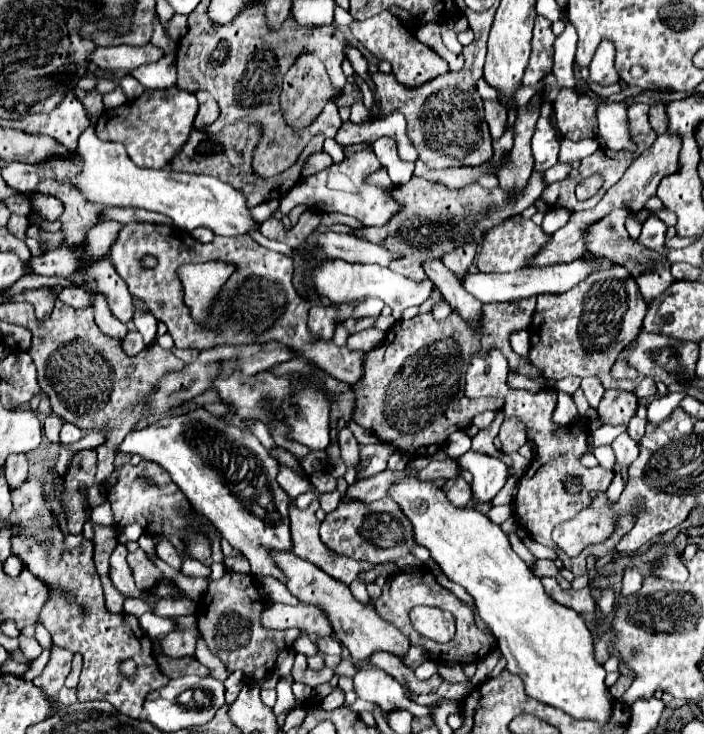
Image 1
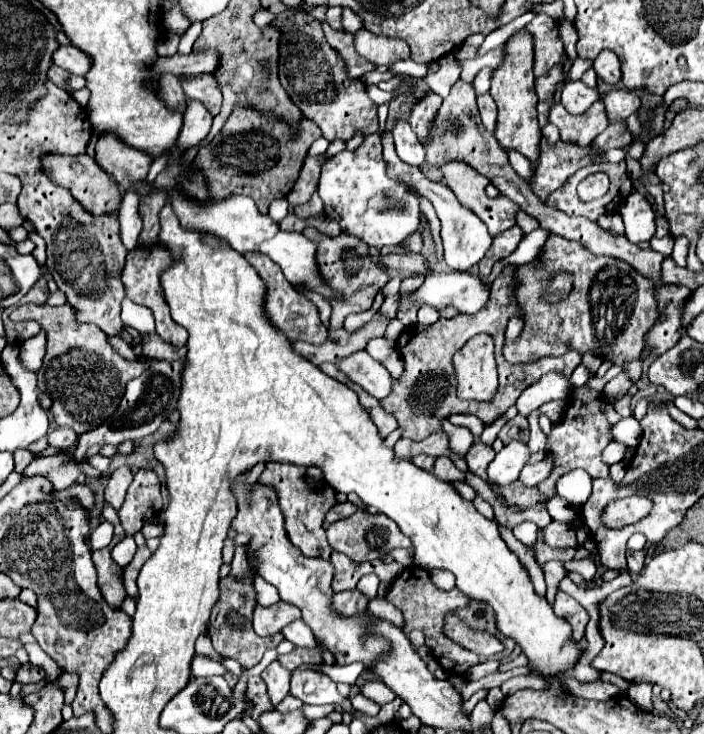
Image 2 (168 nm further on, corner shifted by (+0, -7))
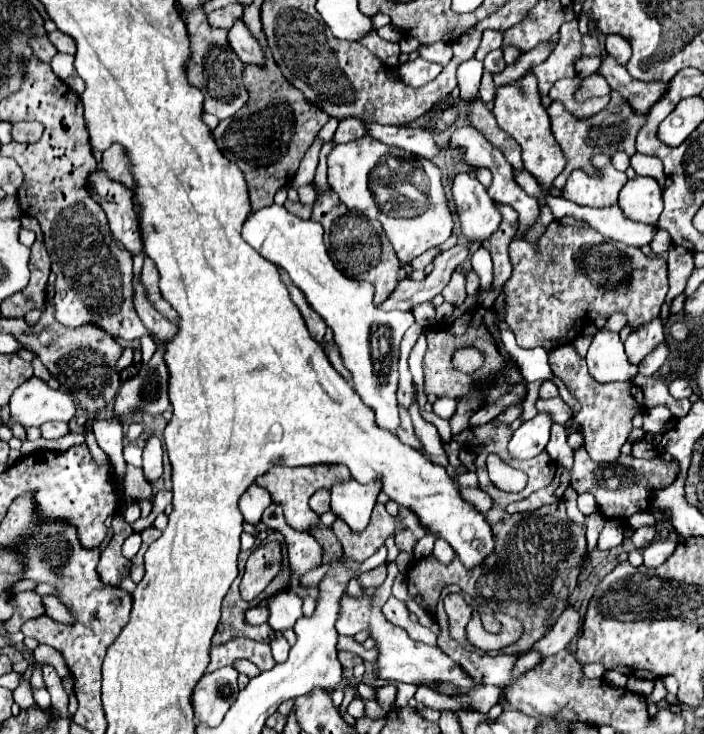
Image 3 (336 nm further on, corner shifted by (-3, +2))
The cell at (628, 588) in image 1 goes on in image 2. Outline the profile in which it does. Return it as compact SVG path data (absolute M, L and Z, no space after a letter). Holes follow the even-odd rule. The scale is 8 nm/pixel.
M645 549L627 553L627 565L629 565L629 573L633 577L637 577L641 573L641 569L645 567Z

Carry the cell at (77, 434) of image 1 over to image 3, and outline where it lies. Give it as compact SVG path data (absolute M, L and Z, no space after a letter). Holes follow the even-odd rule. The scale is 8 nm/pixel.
M48 422L40 430L44 438L60 438L70 432L70 424L68 422Z

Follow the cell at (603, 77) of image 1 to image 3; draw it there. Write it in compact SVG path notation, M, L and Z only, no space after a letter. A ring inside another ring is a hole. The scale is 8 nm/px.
M612 34L612 36L608 36L606 38L606 52L618 62L618 64L626 64L628 62L628 58L630 58L630 44L622 38L622 36L616 36L616 34Z

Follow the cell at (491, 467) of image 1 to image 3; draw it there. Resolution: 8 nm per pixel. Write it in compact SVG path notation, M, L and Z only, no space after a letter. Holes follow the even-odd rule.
M536 414L532 420L524 422L508 442L508 454L512 460L530 460L544 452L550 438L550 418L548 414Z

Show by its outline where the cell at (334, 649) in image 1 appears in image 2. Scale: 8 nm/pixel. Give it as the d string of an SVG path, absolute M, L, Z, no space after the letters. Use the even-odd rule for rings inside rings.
M295 619L289 625L285 625L281 629L281 633L293 645L299 645L299 647L317 647L317 641L315 641L313 631L301 619Z

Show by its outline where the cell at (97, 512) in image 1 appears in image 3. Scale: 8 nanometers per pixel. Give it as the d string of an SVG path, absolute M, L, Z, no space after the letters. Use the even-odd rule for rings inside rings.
M126 464L122 488L124 488L124 496L132 496L132 498L150 498L152 496L150 482L144 478L142 468L136 468L132 464Z

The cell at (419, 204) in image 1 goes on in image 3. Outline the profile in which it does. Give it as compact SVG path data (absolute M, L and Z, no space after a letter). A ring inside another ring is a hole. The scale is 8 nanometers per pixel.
M612 92L610 104L602 112L594 114L592 118L576 120L572 114L568 114L564 110L564 106L560 102L552 102L552 106L548 108L548 116L550 116L550 124L552 124L552 134L568 160L564 172L560 176L556 176L556 180L554 180L556 188L564 186L564 182L568 180L572 170L588 168L592 154L614 156L618 150L624 150L626 154L634 154L636 152L636 146L634 146L636 132L640 130L640 120L644 120L644 116L636 116L632 112L632 108L628 108L626 104L620 104L620 96L616 96L616 92Z

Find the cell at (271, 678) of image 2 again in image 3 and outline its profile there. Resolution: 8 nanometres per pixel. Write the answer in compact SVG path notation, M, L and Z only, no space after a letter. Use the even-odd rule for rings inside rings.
M274 638L274 640L270 642L270 646L272 646L272 654L274 654L274 660L276 660L276 662L284 662L284 660L288 658L290 646L288 646L286 638Z

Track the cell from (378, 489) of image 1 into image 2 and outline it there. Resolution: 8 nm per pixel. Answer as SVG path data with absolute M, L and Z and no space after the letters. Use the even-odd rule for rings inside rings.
M345 501L345 503L337 503L333 509L329 509L329 511L327 511L327 515L325 515L325 521L327 521L327 523L335 523L335 521L341 521L341 519L345 519L345 517L353 515L355 511L357 511L357 507L355 507L351 501Z

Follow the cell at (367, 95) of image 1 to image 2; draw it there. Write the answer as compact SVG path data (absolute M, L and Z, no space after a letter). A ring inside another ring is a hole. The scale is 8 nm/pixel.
M377 133L367 135L355 151L345 149L329 159L321 169L319 181L319 195L325 203L325 213L333 217L343 231L361 237L375 249L403 245L421 223L417 193L389 179L385 161L381 159L381 149L381 137Z

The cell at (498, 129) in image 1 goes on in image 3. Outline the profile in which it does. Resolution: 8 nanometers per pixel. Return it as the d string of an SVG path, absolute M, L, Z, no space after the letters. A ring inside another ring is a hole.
M484 72L484 76L482 76L480 96L482 96L484 104L494 102L494 96L496 96L496 84L494 84L494 80L492 80L492 74L490 74L490 72Z

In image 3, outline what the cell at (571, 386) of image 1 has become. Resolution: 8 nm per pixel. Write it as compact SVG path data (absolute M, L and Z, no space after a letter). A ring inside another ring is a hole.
M614 314L614 316L610 316L608 318L608 322L604 324L604 332L620 332L622 328L624 328L624 324L626 324L626 316L624 314Z

